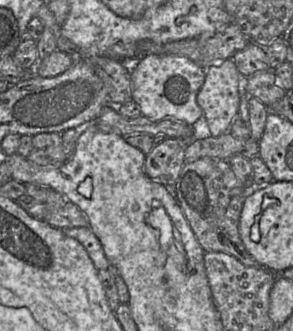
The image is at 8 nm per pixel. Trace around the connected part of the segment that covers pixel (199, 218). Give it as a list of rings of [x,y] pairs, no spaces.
[[[202,158],[185,163],[175,183],[177,202],[197,241],[205,252],[223,252],[246,266],[261,267],[246,251],[239,233],[239,220],[247,196],[257,187],[244,187],[229,163],[221,159]]]

